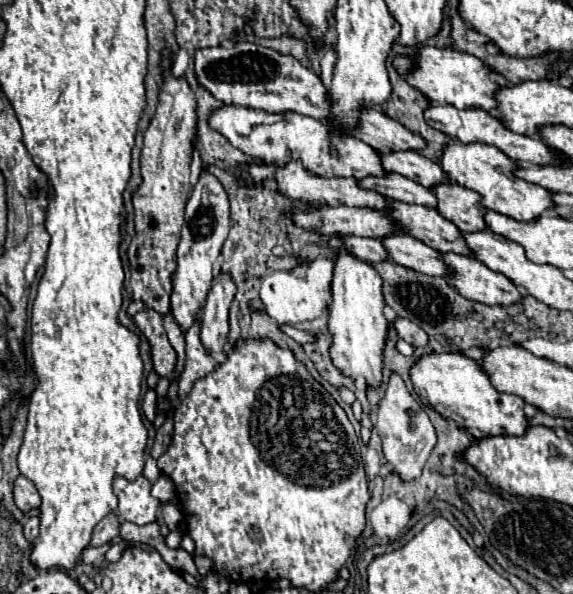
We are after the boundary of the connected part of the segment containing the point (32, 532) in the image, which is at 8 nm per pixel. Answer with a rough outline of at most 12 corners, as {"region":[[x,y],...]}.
{"region":[[29,518],[23,524],[23,534],[33,542],[39,534],[39,520]]}

